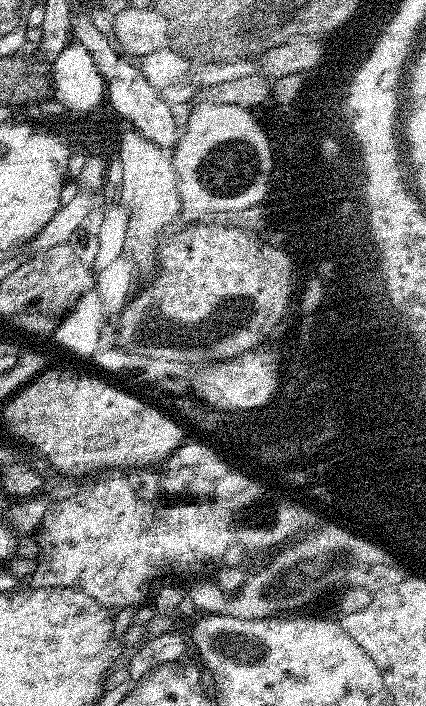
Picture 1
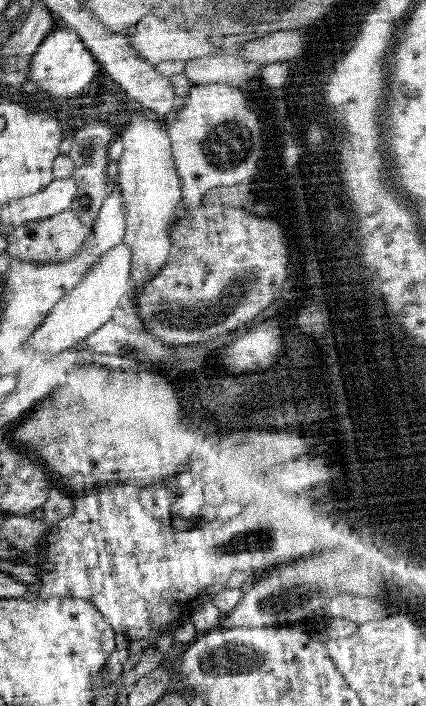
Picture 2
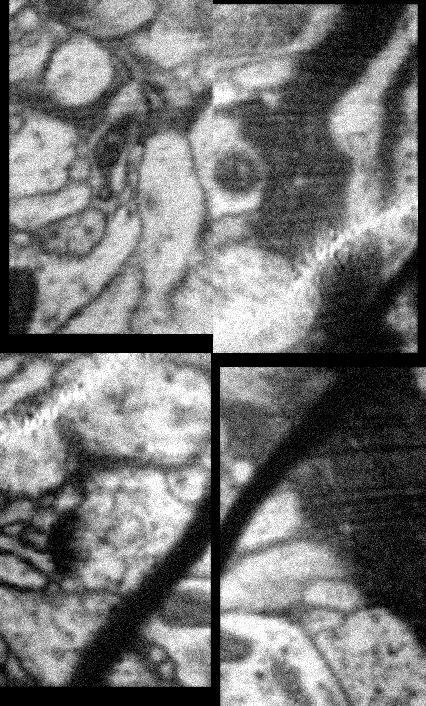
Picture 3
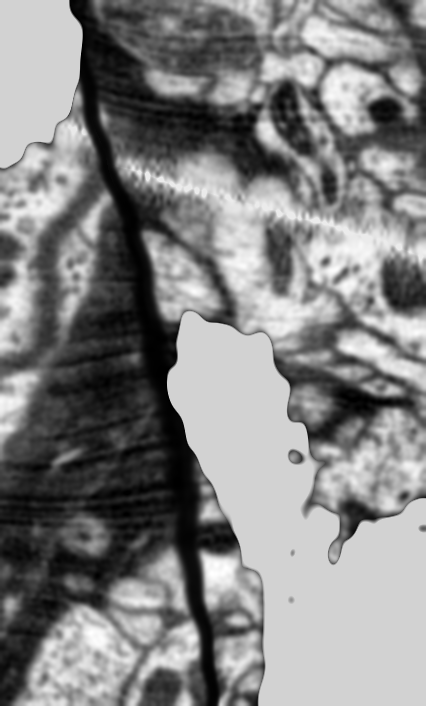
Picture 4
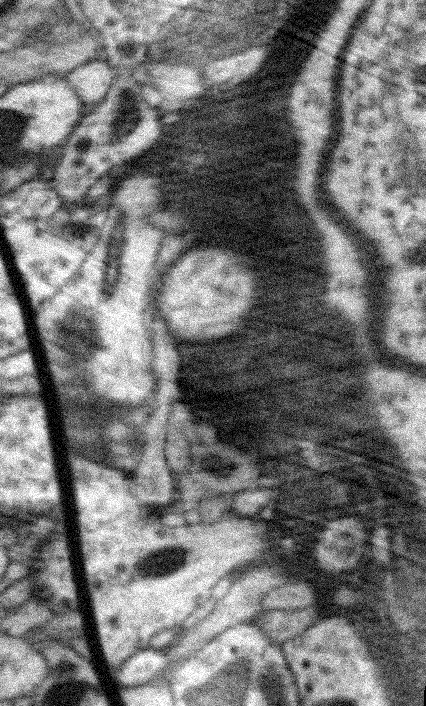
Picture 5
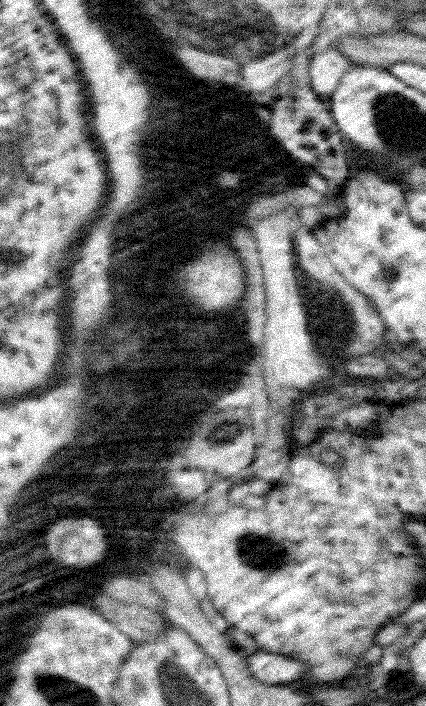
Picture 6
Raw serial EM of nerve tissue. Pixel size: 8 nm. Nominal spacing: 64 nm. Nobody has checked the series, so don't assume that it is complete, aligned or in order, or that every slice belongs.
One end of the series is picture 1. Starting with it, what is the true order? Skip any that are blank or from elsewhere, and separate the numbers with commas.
1, 2, 3, 4, 5, 6

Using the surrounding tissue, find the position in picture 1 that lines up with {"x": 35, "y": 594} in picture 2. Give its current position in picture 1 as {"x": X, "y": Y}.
{"x": 20, "y": 588}

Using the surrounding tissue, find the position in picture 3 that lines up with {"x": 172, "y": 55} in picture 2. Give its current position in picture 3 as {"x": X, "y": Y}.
{"x": 192, "y": 55}

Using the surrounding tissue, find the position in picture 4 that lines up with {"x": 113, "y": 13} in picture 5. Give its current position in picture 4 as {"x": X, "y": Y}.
{"x": 297, "y": 3}

